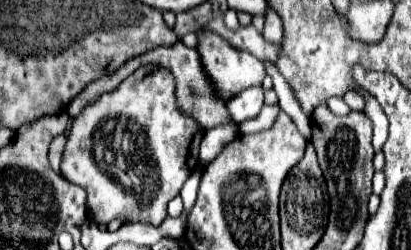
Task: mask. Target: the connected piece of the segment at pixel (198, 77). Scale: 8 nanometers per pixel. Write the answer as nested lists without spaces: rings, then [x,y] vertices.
[[[175,43],[171,47],[159,47],[151,51],[151,63],[157,63],[161,67],[167,67],[173,71],[175,81],[177,81],[177,105],[183,113],[189,113],[191,117],[197,119],[197,123],[201,123],[201,127],[211,129],[217,125],[223,125],[227,121],[231,121],[231,115],[227,111],[227,103],[225,101],[217,101],[217,91],[213,89],[211,81],[207,79],[203,67],[201,67],[201,59],[199,53],[195,49],[185,47],[183,43]]]

